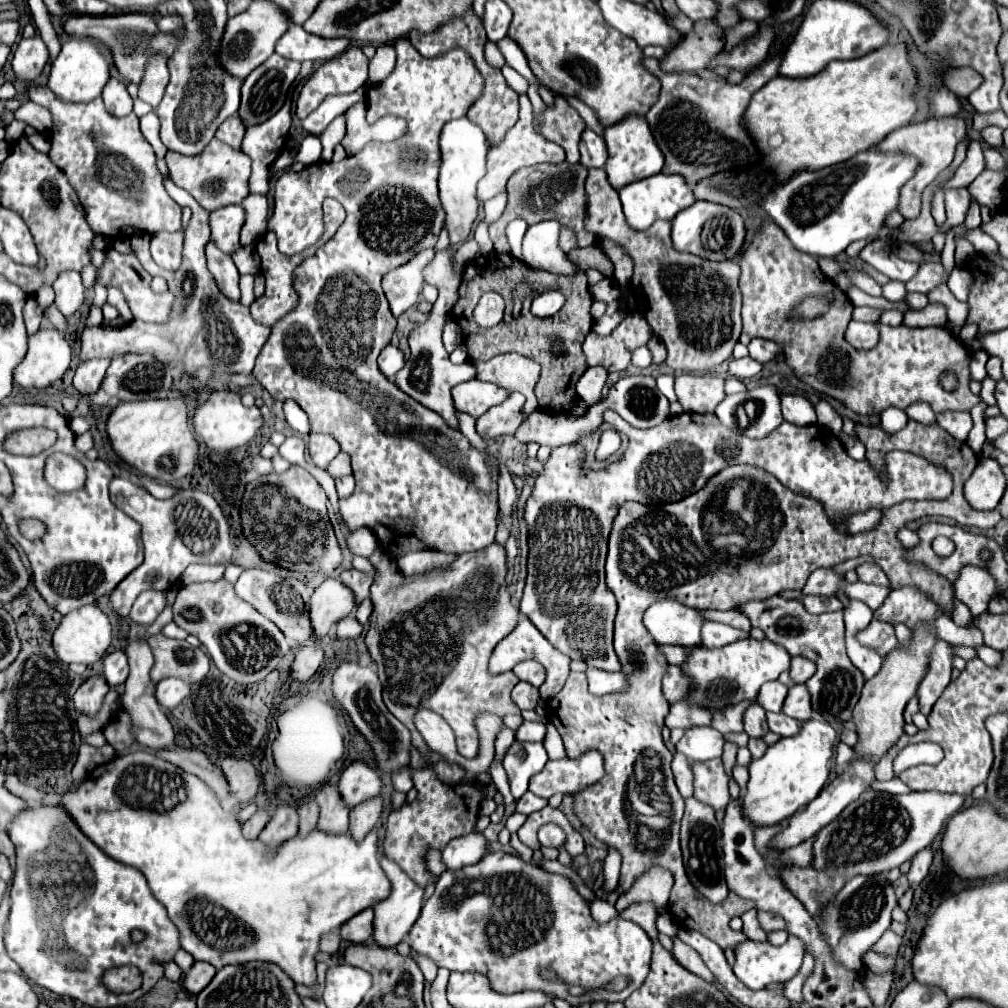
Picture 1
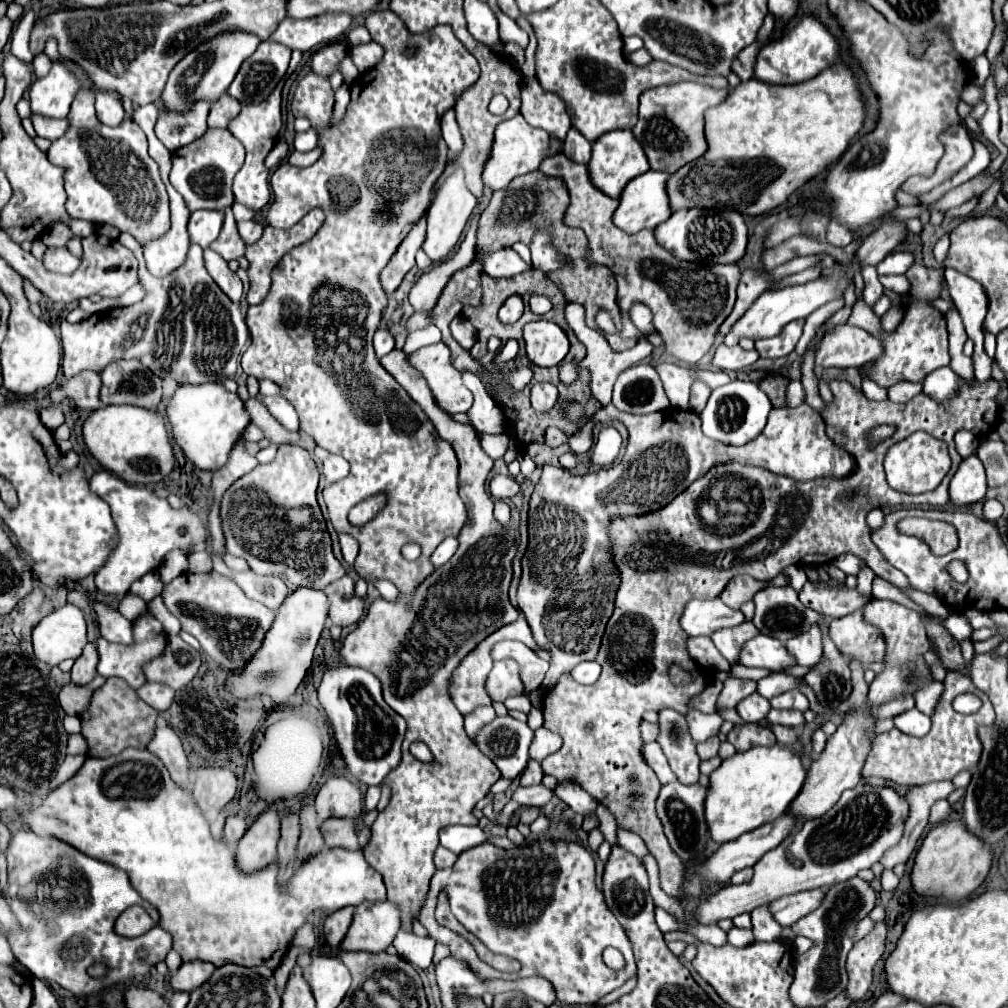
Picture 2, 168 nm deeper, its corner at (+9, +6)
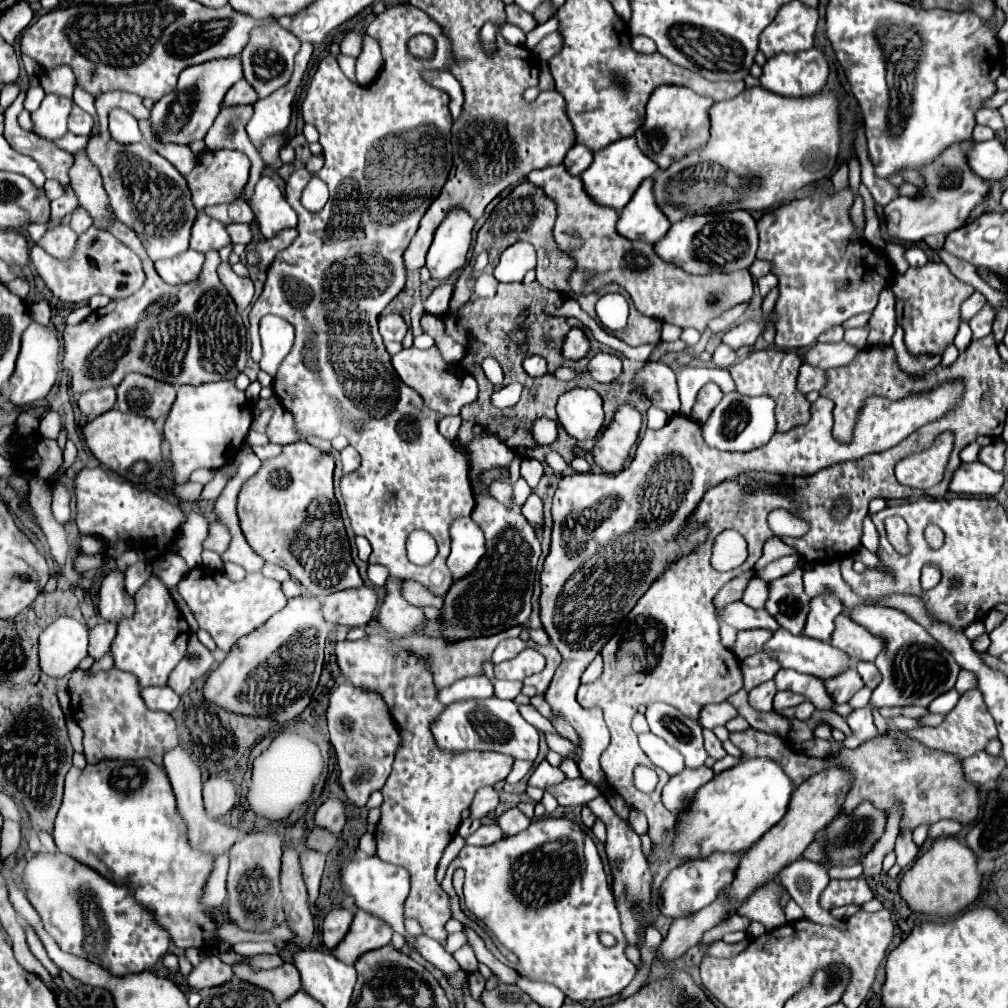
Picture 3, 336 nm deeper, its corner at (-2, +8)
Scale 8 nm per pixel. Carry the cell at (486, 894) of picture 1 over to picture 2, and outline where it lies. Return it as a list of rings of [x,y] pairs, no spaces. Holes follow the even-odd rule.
[[[485,842],[475,848],[465,850],[463,854],[459,854],[453,868],[437,870],[433,874],[431,890],[419,910],[419,922],[427,928],[429,936],[437,944],[449,946],[451,958],[465,962],[473,970],[473,974],[477,974],[481,980],[497,980],[497,978],[517,980],[525,976],[543,976],[555,986],[557,1000],[565,1006],[593,1006],[599,998],[623,986],[629,978],[637,974],[631,940],[627,938],[627,932],[607,908],[603,900],[603,892],[597,890],[595,886],[593,858],[581,844],[575,844],[575,842],[535,842],[535,844],[525,844],[519,850],[503,850],[499,846]],[[441,892],[447,892],[453,916],[471,934],[475,934],[491,952],[505,954],[505,956],[519,960],[521,972],[517,974],[497,972],[495,968],[481,962],[473,946],[465,946],[465,940],[461,936],[439,926],[435,920],[435,906],[437,906],[437,898]],[[607,946],[617,948],[625,956],[627,966],[621,972],[613,972],[603,964],[601,954]]]

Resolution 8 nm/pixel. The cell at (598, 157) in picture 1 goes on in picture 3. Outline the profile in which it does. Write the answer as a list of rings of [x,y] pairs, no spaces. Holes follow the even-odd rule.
[[[576,144],[576,146],[572,146],[570,150],[568,150],[568,154],[566,154],[566,158],[564,158],[564,166],[566,166],[566,170],[572,174],[572,176],[578,176],[578,174],[582,174],[590,164],[592,164],[592,152],[586,148],[586,146],[582,146],[582,144]]]

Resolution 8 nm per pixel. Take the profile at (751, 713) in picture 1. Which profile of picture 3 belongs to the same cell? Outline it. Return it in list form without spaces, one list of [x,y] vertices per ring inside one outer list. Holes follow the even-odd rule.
[[[768,680],[766,684],[758,684],[750,690],[750,704],[760,712],[772,712],[772,698],[776,694],[774,680]]]

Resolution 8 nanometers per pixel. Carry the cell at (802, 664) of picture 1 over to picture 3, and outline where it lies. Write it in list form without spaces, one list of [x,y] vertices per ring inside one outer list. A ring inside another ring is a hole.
[[[822,592],[822,596],[812,598],[804,634],[828,642],[834,630],[834,618],[840,612],[842,612],[842,602],[838,600],[838,596],[830,596],[830,592]]]

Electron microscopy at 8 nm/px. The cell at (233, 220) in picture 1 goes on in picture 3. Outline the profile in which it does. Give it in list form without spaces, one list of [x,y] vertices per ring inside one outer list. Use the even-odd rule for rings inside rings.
[[[198,212],[198,218],[192,226],[190,248],[206,254],[208,250],[220,250],[228,244],[232,244],[232,242],[230,242],[230,236],[226,232],[226,226],[220,224],[218,220],[210,218],[206,212]]]

